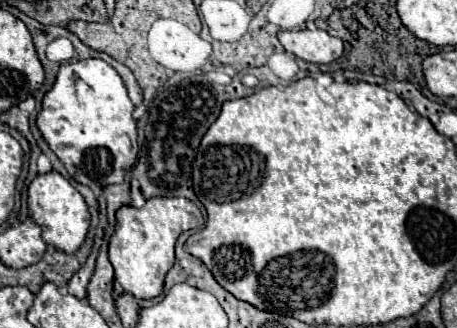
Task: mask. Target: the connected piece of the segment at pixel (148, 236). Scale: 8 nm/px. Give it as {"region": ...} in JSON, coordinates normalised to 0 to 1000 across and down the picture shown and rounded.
{"region":[[[335,601],[335,607],[322,607],[309,637],[278,631],[278,625],[265,631],[256,643],[256,698],[252,698],[252,716],[243,723],[243,741],[239,741],[239,796],[252,820],[252,857],[265,863],[274,893],[282,893],[300,912],[348,905],[357,893],[361,838],[383,802],[383,765],[379,759],[383,759],[387,723],[400,704],[427,698],[427,692],[444,692],[444,655],[418,613],[409,613],[400,601]]]}

